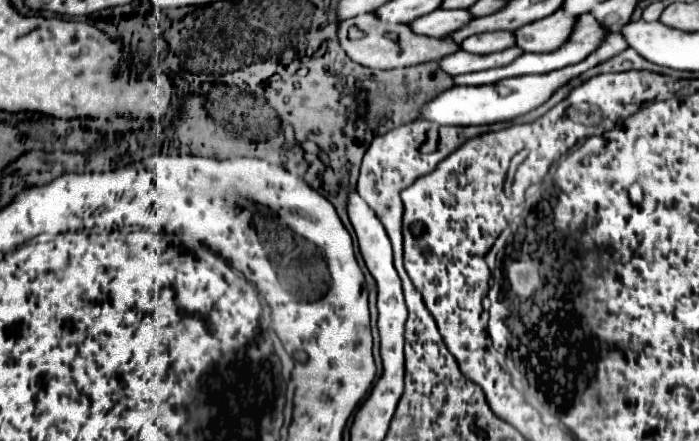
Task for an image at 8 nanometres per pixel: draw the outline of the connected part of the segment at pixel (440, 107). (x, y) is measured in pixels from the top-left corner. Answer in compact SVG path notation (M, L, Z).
M610 33L606 35L604 43L584 61L558 69L558 71L550 71L544 75L522 75L522 77L512 77L512 79L502 79L498 83L492 85L462 85L462 87L452 87L444 93L440 93L436 99L432 99L430 103L426 103L420 113L424 119L440 123L440 125L490 125L490 123L498 123L498 121L512 121L540 105L544 105L560 87L564 87L570 79L582 75L584 71L592 69L594 65L600 65L602 61L608 61L610 57L616 57L618 53L622 53L624 49L628 49L626 39L622 39L620 33Z

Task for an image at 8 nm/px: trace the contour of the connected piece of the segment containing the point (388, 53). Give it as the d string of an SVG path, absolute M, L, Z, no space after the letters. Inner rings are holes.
M366 13L354 19L346 19L340 23L338 29L340 35L340 43L344 47L344 51L348 53L348 57L364 67L374 67L374 69L394 69L394 67L412 67L418 63L426 63L426 61L438 61L438 57L446 57L448 53L456 53L460 49L460 45L450 45L450 41L442 41L442 39L434 39L434 37L422 37L418 33L414 33L410 29L410 25L388 25L386 21L380 21L380 17L376 17L374 13ZM356 25L362 31L366 31L366 37L362 39L348 39L348 29Z

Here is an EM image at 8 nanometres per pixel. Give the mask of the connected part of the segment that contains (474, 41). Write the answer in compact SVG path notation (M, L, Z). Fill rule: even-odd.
M498 31L498 33L480 33L470 35L466 41L462 41L462 49L468 53L488 55L496 51L504 51L508 47L514 47L514 33L512 31Z

